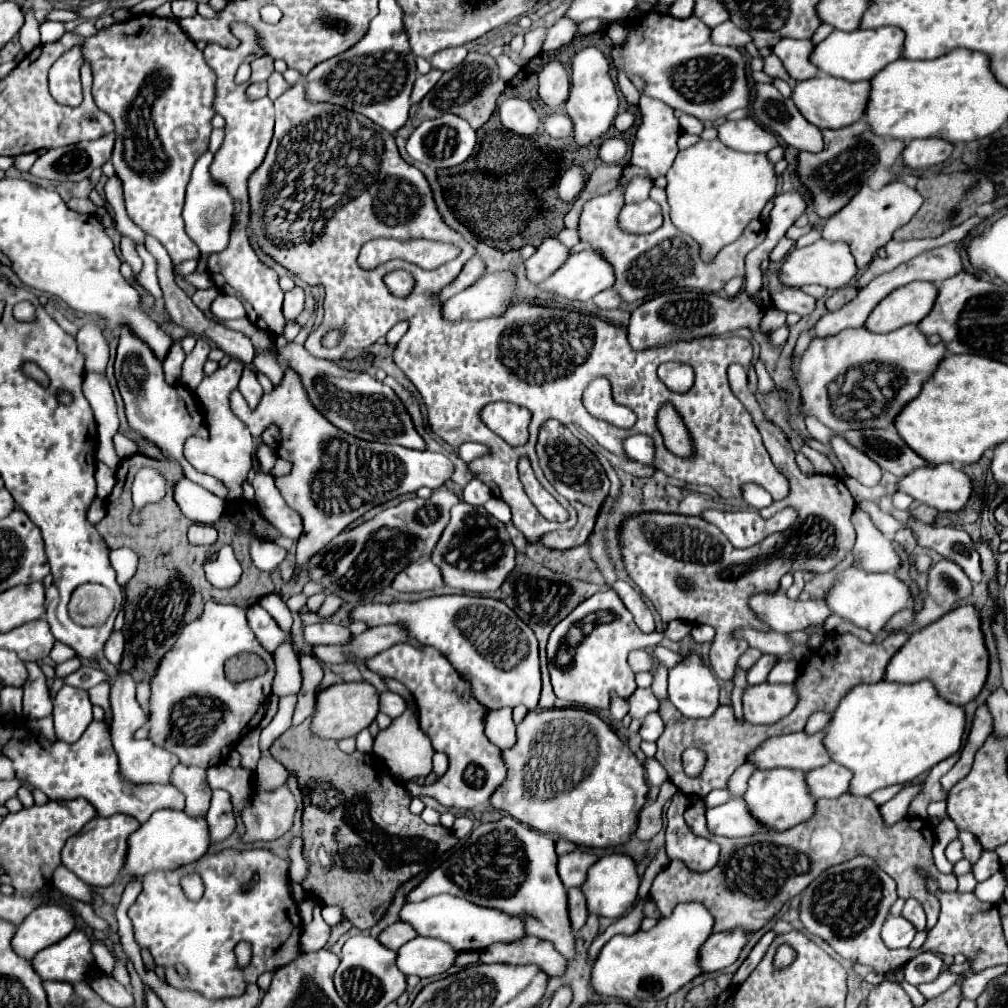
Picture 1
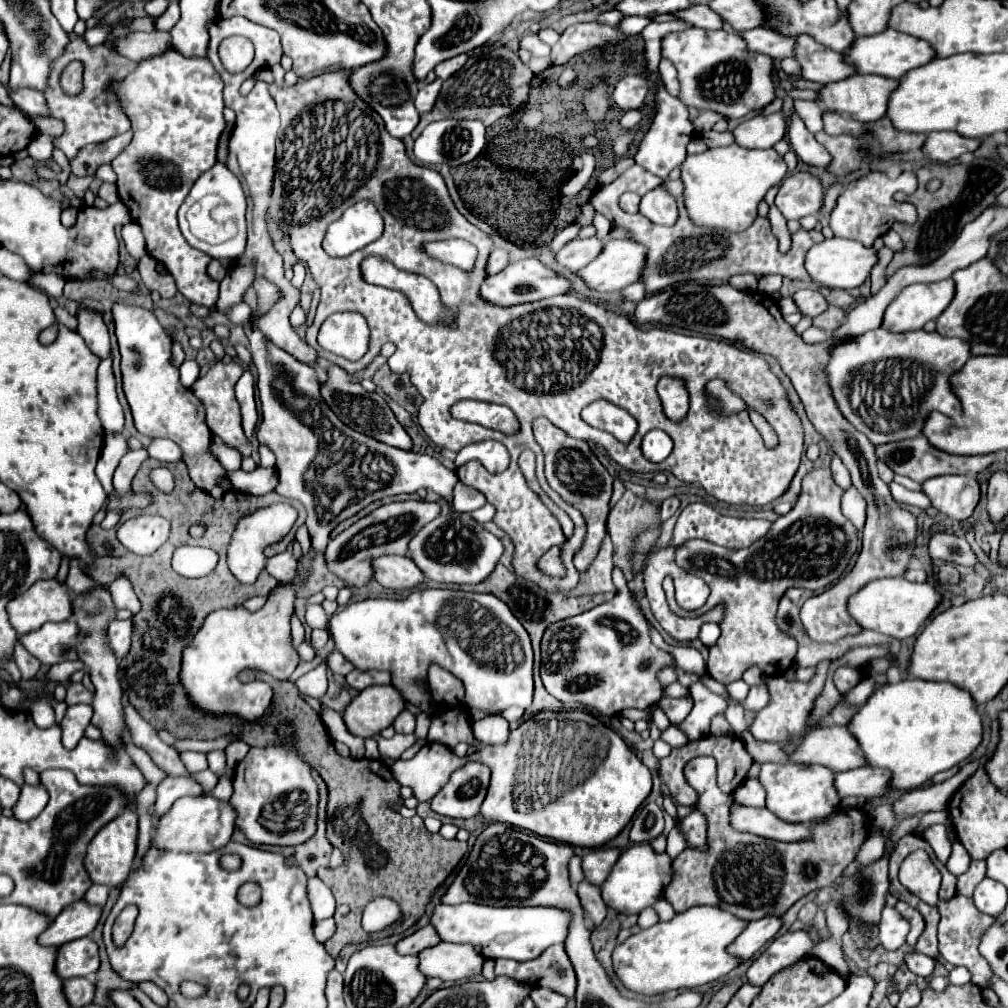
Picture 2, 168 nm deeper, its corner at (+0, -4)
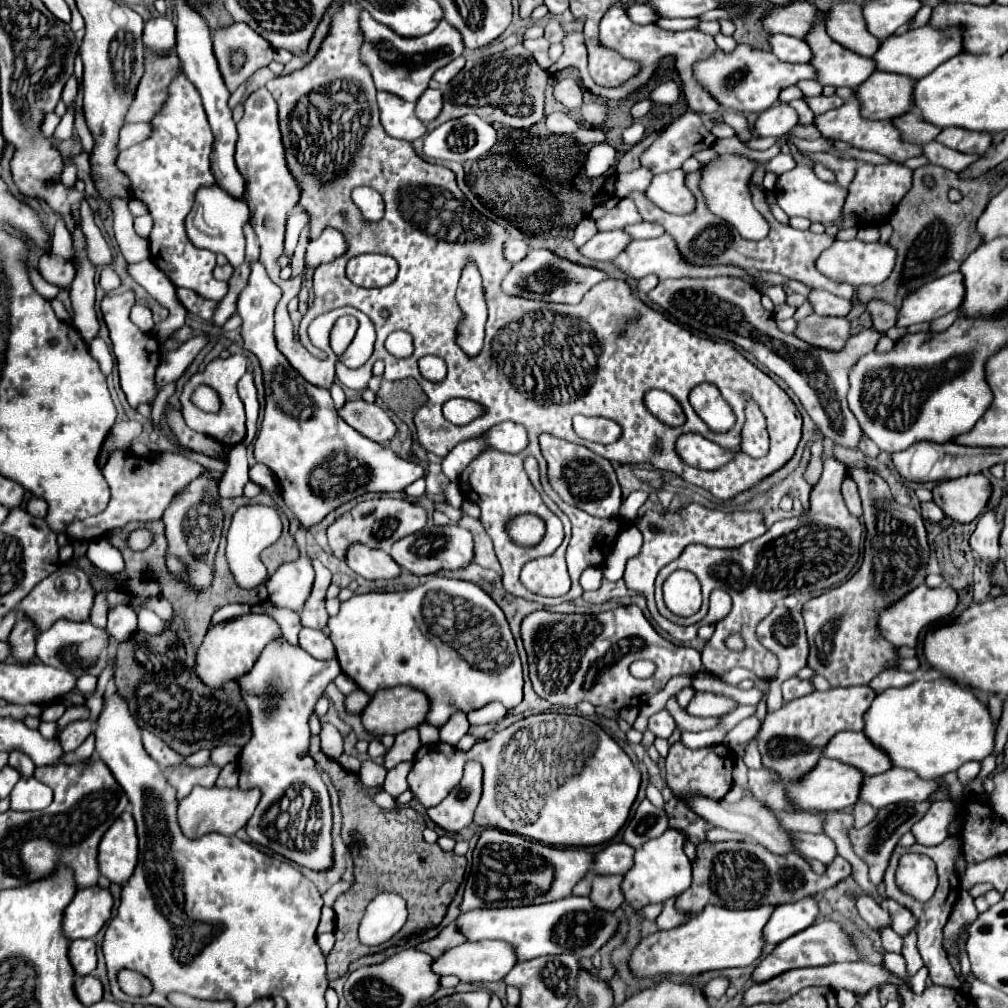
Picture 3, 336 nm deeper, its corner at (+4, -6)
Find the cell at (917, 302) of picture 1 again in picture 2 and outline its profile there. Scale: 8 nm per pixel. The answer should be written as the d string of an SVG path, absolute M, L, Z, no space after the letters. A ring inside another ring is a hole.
M953 280L907 286L885 310L881 328L889 332L911 332L935 320L951 302Z

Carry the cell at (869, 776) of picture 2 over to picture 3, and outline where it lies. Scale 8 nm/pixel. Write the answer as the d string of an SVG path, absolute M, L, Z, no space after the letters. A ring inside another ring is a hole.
M891 768L885 774L867 776L861 786L861 800L869 802L873 808L885 808L903 800L925 802L939 790L935 780L923 780L913 774L913 770Z

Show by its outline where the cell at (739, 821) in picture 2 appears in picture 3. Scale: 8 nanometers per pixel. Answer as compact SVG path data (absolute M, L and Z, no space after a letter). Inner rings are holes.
M791 832L791 834L797 850L807 858L815 858L819 862L829 864L837 856L837 848L833 840L825 834L805 834L805 832Z

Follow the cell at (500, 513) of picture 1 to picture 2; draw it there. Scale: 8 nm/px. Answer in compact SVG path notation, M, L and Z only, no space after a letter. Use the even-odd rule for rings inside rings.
M485 504L483 508L479 508L479 510L471 512L471 516L473 516L477 522L485 524L485 522L491 522L491 520L493 520L493 516L495 516L495 510L493 510L493 506L491 506L491 504Z

